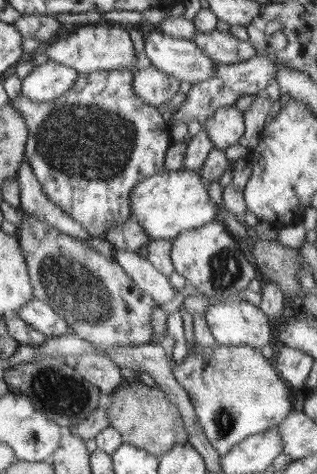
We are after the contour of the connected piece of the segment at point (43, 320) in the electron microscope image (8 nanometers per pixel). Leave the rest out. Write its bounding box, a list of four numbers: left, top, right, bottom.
[16,297,71,336]

